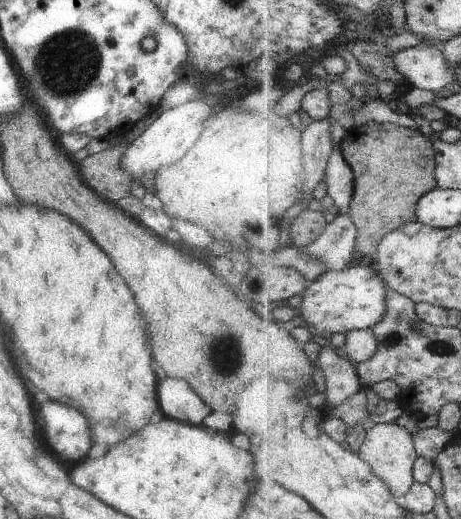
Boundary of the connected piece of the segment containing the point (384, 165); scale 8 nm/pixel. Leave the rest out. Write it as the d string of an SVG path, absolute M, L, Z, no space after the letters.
M369 121L345 131L339 149L354 172L354 197L349 213L358 228L356 250L375 260L384 236L400 226L417 222L417 203L438 187L436 146L412 124Z

